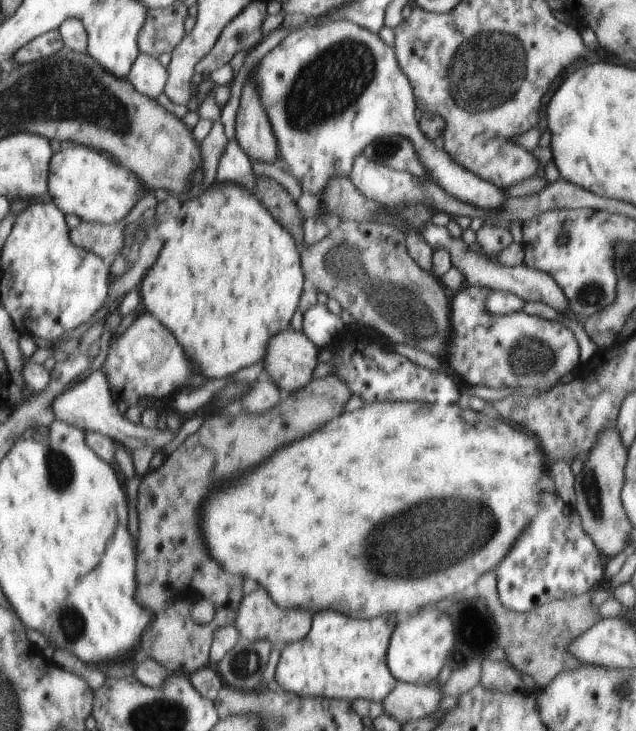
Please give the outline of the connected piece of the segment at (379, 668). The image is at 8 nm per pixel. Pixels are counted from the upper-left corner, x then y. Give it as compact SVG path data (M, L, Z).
M334 610L314 613L313 630L308 637L281 645L274 680L282 690L296 696L328 697L346 704L358 698L381 702L396 686L387 665L387 650L394 626L394 614L358 619Z

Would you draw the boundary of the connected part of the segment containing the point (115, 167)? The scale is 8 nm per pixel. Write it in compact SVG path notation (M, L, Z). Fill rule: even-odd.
M72 144L54 155L49 198L67 215L79 216L89 223L114 224L126 220L138 206L143 184L139 174L113 156L86 145Z

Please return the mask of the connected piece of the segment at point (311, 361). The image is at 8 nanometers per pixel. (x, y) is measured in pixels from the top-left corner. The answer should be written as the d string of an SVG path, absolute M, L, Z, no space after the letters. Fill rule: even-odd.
M290 327L282 333L277 333L269 343L269 350L262 358L265 374L273 383L278 385L284 394L294 393L304 388L314 378L314 368L319 364L319 348L300 331Z

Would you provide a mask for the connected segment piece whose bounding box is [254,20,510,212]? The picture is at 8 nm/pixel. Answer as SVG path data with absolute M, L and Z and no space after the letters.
M337 20L326 26L304 25L291 31L276 48L268 51L260 60L254 78L258 82L258 90L261 91L262 106L269 114L273 130L277 134L281 164L301 182L304 194L324 193L334 178L350 176L353 165L356 164L357 157L363 154L365 146L377 138L398 134L410 138L410 142L415 144L414 150L418 152L426 174L456 200L492 212L501 210L510 197L501 187L497 187L493 182L486 182L481 175L472 174L466 167L454 162L440 142L426 138L416 120L416 93L400 65L396 51L379 34L358 26L358 23Z

